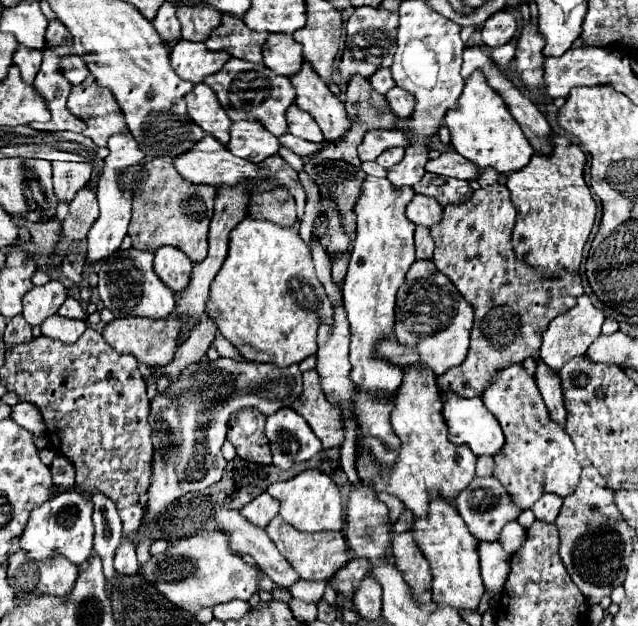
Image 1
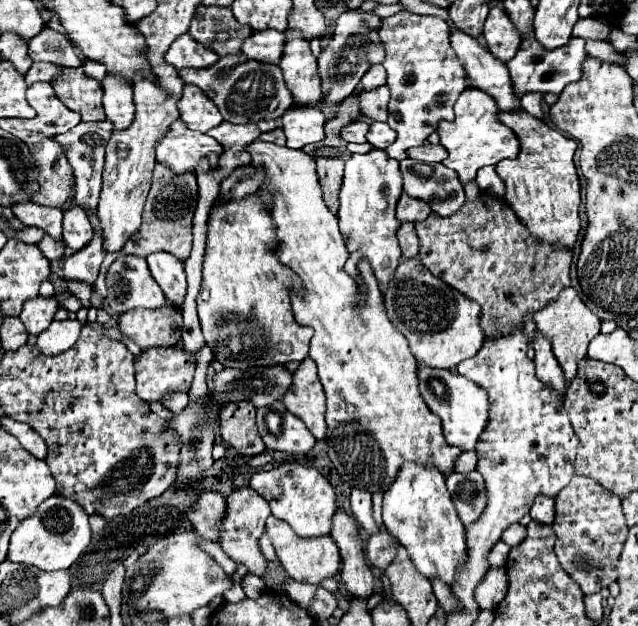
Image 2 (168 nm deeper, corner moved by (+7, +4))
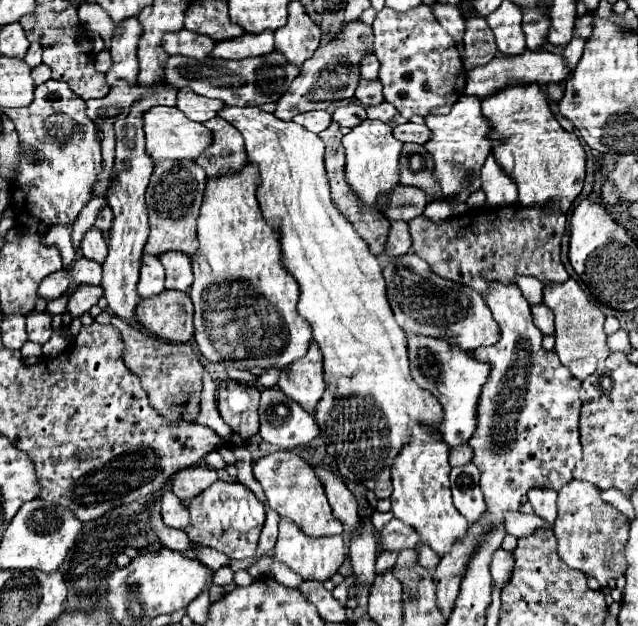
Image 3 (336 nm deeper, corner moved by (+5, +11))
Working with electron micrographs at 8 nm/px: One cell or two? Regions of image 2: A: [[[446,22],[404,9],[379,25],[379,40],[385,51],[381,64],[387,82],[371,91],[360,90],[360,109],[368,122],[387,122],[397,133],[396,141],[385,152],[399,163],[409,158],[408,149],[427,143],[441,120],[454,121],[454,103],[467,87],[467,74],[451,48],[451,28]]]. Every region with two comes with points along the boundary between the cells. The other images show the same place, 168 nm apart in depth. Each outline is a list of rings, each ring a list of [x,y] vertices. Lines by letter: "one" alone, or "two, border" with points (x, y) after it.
A: two, border (386, 84), (390, 93), (387, 106), (387, 121)

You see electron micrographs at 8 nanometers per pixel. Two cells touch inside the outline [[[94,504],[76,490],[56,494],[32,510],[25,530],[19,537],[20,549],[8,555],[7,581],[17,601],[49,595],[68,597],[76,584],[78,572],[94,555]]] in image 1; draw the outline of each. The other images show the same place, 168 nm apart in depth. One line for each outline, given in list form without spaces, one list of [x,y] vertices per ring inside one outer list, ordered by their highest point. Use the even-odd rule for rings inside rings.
[[[76,490],[56,494],[51,500],[47,500],[40,507],[32,510],[32,515],[28,520],[25,530],[19,537],[20,550],[24,551],[30,560],[38,560],[38,563],[46,563],[61,555],[70,563],[79,568],[83,566],[88,558],[94,555],[94,524],[92,515],[94,504],[92,500],[86,499],[86,496],[79,494]]]
[[[24,551],[8,555],[7,581],[13,587],[17,601],[28,597],[49,595],[68,597],[76,584],[80,568],[61,555],[46,563],[30,560]]]

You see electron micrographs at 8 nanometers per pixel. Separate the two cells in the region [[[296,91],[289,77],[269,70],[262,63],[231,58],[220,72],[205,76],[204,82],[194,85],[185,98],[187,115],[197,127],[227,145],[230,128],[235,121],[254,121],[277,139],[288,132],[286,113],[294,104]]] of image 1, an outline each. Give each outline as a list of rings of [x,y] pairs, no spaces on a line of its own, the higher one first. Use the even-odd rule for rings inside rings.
[[[232,57],[220,72],[205,76],[204,83],[213,90],[219,104],[233,122],[254,121],[260,123],[277,139],[288,132],[286,113],[294,104],[296,97],[296,91],[291,85],[289,77],[269,70],[262,63],[250,63]]]
[[[204,82],[194,85],[185,98],[187,115],[197,127],[227,145],[233,121],[223,110],[213,90]]]

